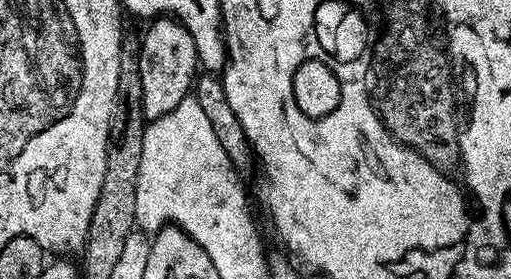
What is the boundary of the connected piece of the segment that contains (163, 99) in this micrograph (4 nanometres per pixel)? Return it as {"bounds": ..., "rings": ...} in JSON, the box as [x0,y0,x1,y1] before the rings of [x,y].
{"bounds":[140,16,198,120],"rings":[[[161,16],[147,23],[148,31],[140,38],[140,71],[142,72],[142,112],[151,120],[166,116],[166,112],[178,108],[182,100],[189,97],[198,77],[198,59],[194,48],[194,36],[185,26],[171,16]]]}

